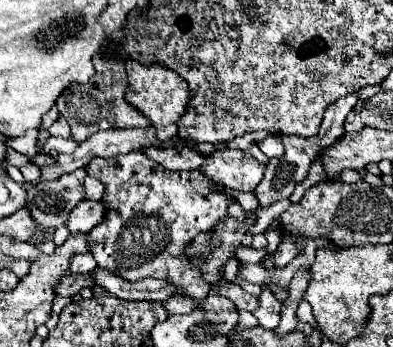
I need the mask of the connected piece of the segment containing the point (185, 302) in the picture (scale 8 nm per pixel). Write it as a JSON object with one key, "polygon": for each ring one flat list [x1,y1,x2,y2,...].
{"polygon":[[174,296,172,300,164,302,164,308,170,312,170,314,188,314,192,310,192,298,188,296]]}

